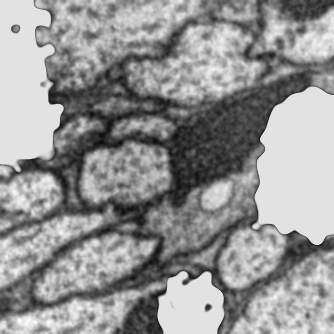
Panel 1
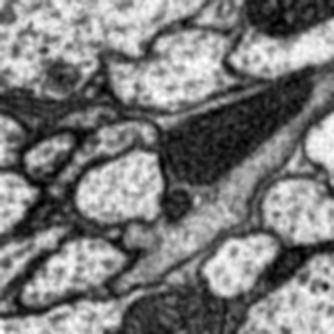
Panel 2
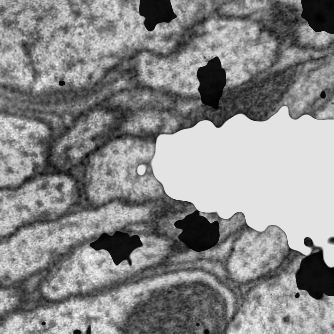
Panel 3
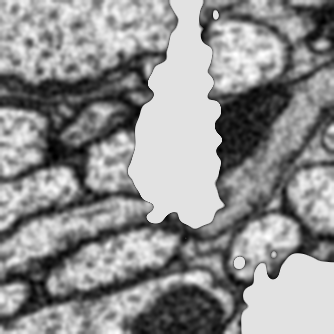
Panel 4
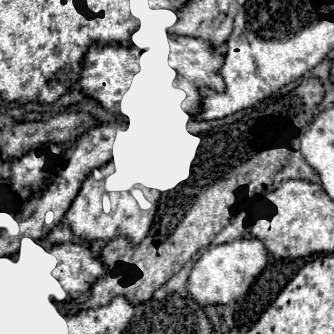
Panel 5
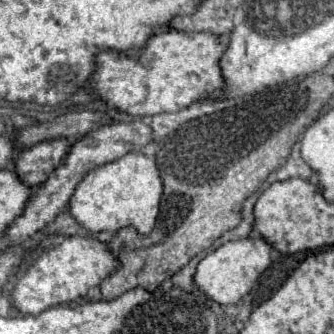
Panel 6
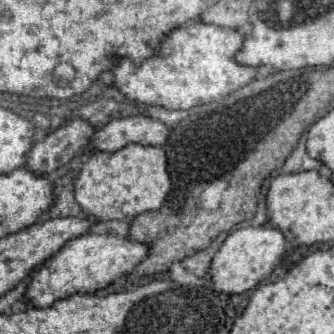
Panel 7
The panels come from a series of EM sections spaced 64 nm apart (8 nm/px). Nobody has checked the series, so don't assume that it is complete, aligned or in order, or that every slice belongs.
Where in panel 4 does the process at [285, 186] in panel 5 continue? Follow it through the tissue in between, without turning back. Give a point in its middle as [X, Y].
[325, 198]

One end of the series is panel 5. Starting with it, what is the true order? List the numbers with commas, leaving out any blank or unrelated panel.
5, 6, 2, 7, 1, 3, 4

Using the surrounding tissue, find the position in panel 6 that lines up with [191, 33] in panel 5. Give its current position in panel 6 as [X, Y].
[188, 30]

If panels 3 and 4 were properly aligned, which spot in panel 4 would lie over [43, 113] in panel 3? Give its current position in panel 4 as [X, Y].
[40, 106]

